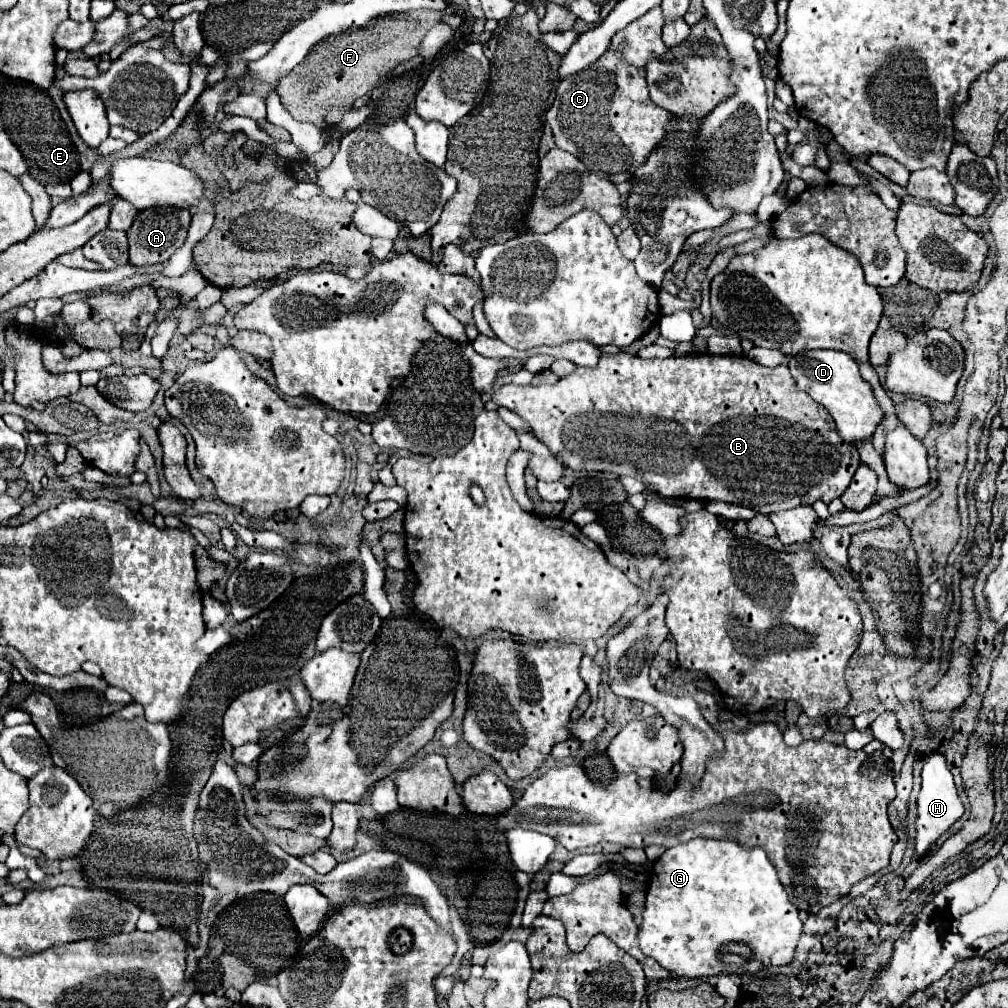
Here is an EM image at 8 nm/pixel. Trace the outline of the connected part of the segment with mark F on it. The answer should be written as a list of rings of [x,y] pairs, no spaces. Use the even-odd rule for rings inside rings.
[[[451,7],[445,11],[419,9],[409,13],[385,15],[373,21],[373,25],[365,25],[361,29],[349,29],[341,35],[331,35],[329,39],[317,43],[309,57],[289,75],[285,75],[277,93],[281,97],[283,107],[297,119],[309,121],[317,127],[329,127],[341,121],[343,113],[349,111],[355,99],[363,97],[381,75],[389,73],[403,61],[409,61],[417,55],[417,47],[425,33],[441,21],[445,13],[451,13]]]

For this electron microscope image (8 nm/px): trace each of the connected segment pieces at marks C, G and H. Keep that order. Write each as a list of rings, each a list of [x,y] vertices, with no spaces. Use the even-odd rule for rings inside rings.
[[[609,49],[591,67],[561,81],[547,117],[557,147],[573,153],[597,177],[623,183],[661,141],[671,113],[653,105],[641,69],[629,65],[621,51]],[[623,137],[627,137],[627,147]]]
[[[699,837],[691,839],[687,843],[679,843],[675,847],[669,847],[653,865],[655,877],[651,877],[649,889],[647,889],[647,903],[643,909],[643,923],[637,931],[639,939],[639,949],[647,955],[653,957],[661,967],[665,967],[673,977],[703,977],[703,975],[719,975],[719,973],[745,973],[751,975],[759,969],[765,969],[769,965],[785,965],[793,961],[793,953],[801,935],[801,919],[799,919],[799,909],[791,903],[785,887],[781,885],[775,867],[769,863],[765,851],[761,847],[751,847],[745,849],[735,841],[727,839],[713,839],[713,837]]]
[[[933,753],[927,757],[925,765],[923,765],[923,773],[921,773],[923,781],[921,781],[921,791],[917,797],[917,819],[915,819],[915,853],[917,855],[925,855],[929,845],[943,835],[961,815],[963,815],[963,805],[957,797],[957,789],[953,783],[953,775],[945,765],[945,757],[939,753]]]

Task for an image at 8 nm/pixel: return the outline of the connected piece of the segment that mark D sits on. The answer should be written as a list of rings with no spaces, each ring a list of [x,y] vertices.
[[[805,351],[799,355],[789,357],[789,369],[797,383],[797,387],[813,397],[819,405],[823,405],[837,425],[837,433],[849,441],[865,441],[873,435],[875,427],[879,425],[883,411],[877,405],[871,385],[861,379],[859,367],[855,361],[843,351]]]

